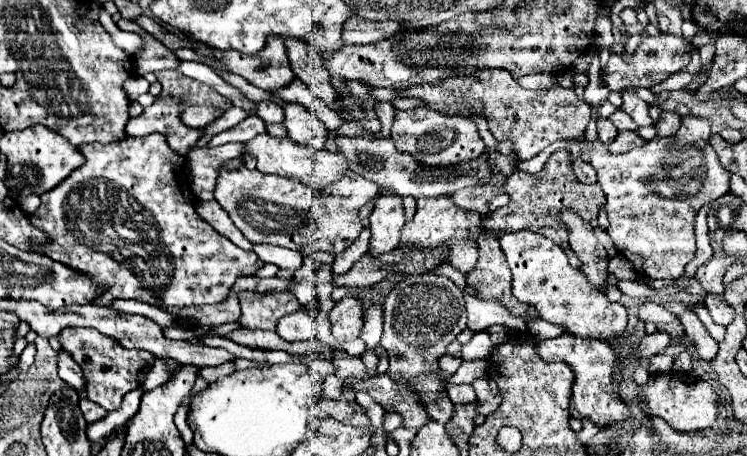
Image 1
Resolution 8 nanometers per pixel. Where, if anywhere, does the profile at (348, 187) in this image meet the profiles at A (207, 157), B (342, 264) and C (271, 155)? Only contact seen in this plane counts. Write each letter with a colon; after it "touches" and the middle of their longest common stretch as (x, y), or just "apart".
A: touches (217, 173)
B: touches (352, 243)
C: touches (300, 179)

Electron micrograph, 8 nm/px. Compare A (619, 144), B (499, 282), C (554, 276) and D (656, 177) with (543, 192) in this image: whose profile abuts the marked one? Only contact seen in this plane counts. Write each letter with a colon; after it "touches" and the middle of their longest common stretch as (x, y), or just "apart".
A: apart
B: touches (491, 232)
C: touches (532, 232)
D: touches (603, 193)

